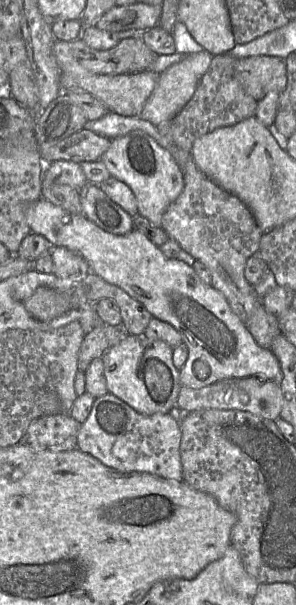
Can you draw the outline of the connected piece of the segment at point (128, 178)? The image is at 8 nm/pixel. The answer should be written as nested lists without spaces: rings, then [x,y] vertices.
[[[133,131],[125,136],[111,140],[111,145],[100,159],[107,167],[111,177],[127,184],[137,200],[138,213],[150,221],[154,227],[161,227],[162,216],[184,188],[183,172],[171,153],[160,146],[152,137],[142,131]]]

